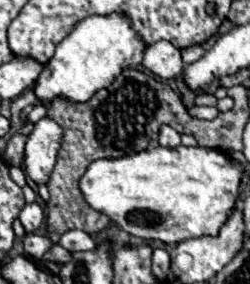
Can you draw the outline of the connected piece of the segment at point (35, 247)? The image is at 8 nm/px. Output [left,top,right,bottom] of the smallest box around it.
[24,233,52,261]

